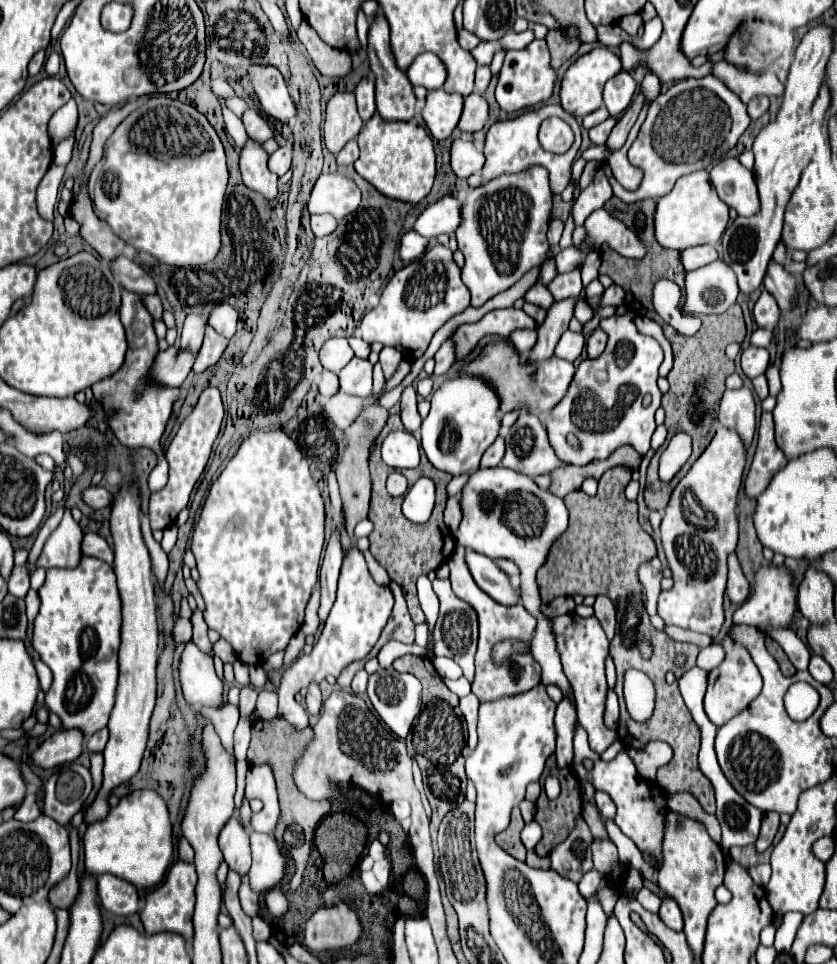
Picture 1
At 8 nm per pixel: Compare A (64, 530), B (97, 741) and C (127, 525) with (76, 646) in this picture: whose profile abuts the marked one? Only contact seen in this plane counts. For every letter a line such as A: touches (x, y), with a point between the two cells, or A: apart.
A: touches (67, 567)
B: touches (96, 731)
C: touches (120, 642)

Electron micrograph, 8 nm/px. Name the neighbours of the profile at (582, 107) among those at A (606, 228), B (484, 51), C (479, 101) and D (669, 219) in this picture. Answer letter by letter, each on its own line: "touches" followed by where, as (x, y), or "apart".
A: apart
B: apart
C: apart
D: apart

